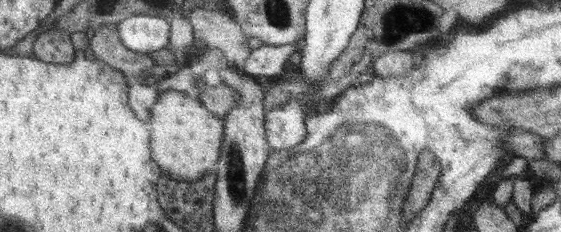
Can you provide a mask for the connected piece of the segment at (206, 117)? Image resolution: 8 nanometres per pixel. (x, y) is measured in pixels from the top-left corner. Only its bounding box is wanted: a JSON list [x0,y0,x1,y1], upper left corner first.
[151,89,224,182]

